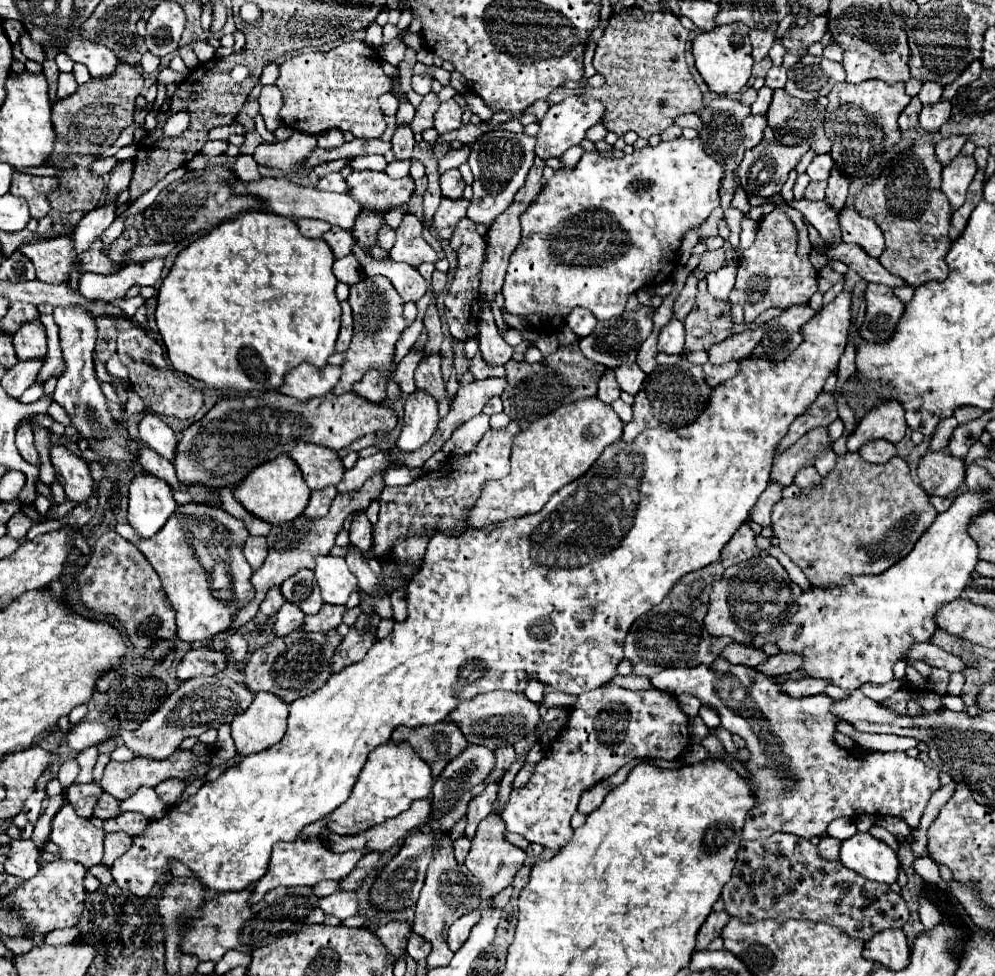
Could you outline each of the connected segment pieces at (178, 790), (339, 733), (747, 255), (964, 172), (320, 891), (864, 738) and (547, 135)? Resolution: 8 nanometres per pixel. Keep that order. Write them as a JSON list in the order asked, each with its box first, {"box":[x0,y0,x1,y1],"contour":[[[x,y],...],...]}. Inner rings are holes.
[{"box":[155,779,187,805],"contour":[[[167,779],[167,781],[159,783],[159,785],[155,787],[155,791],[159,793],[159,797],[161,797],[167,805],[175,805],[175,803],[179,801],[179,797],[181,797],[181,793],[183,793],[185,787],[187,787],[187,783],[181,781],[181,779]]]},{"box":[111,291,851,897],"contour":[[[843,291],[831,303],[823,305],[815,313],[815,317],[801,327],[799,333],[803,335],[803,343],[793,353],[789,353],[783,361],[775,361],[767,353],[751,355],[743,359],[739,365],[739,373],[733,379],[727,379],[719,383],[717,387],[713,387],[707,409],[691,425],[685,425],[673,431],[645,429],[631,443],[625,443],[623,439],[615,441],[601,453],[601,457],[591,465],[591,469],[585,475],[581,475],[579,479],[559,489],[539,513],[501,521],[501,525],[491,525],[485,529],[467,529],[461,537],[447,537],[443,533],[435,533],[429,541],[421,571],[407,585],[407,619],[403,623],[395,623],[391,635],[375,641],[363,661],[345,667],[341,673],[331,675],[329,681],[321,689],[313,691],[309,697],[301,697],[293,701],[289,705],[289,711],[291,711],[289,727],[277,745],[257,755],[247,755],[237,767],[227,769],[215,781],[207,781],[193,797],[189,797],[187,801],[181,801],[179,807],[171,807],[161,819],[149,821],[145,833],[133,837],[132,845],[127,849],[127,853],[113,864],[111,870],[114,882],[119,887],[123,887],[125,891],[129,891],[131,895],[147,897],[156,884],[158,876],[167,874],[169,861],[177,859],[185,863],[191,871],[195,871],[201,883],[215,893],[243,891],[255,885],[265,875],[267,863],[271,857],[271,847],[277,841],[297,839],[297,835],[301,833],[305,825],[311,825],[327,817],[351,795],[353,783],[357,781],[357,775],[361,773],[361,767],[367,755],[375,747],[387,743],[393,729],[401,725],[417,729],[423,725],[435,725],[443,721],[455,709],[455,699],[465,701],[473,697],[473,687],[493,687],[501,691],[523,693],[531,679],[539,679],[543,685],[551,685],[559,693],[577,697],[579,693],[605,685],[611,677],[617,675],[617,665],[623,659],[623,639],[625,639],[625,633],[635,623],[635,619],[641,617],[645,611],[649,611],[653,605],[661,603],[663,597],[669,593],[669,589],[683,575],[703,569],[709,563],[717,561],[725,543],[729,543],[733,533],[747,521],[749,511],[753,509],[757,497],[769,485],[769,469],[771,469],[777,445],[789,431],[789,425],[795,421],[795,417],[805,413],[809,405],[817,399],[817,395],[823,391],[825,379],[837,371],[839,357],[843,355],[843,349],[849,337],[849,325],[851,325],[851,291]]]},{"box":[729,209,818,323],"contour":[[[775,209],[759,221],[757,239],[743,253],[743,257],[739,261],[739,273],[737,273],[735,287],[729,295],[729,301],[741,305],[743,313],[745,313],[745,323],[751,323],[765,309],[771,309],[771,307],[785,309],[789,305],[807,303],[809,297],[818,291],[817,280],[818,273],[811,265],[811,261],[805,259],[805,265],[803,265],[803,259],[797,257],[797,227],[783,211]],[[751,277],[759,277],[763,281],[765,291],[753,291],[749,287]]]},{"box":[943,153,977,209],"contour":[[[959,153],[947,167],[943,167],[943,193],[951,201],[951,209],[959,209],[965,201],[965,193],[969,183],[973,181],[977,173],[977,165],[973,155],[963,155]]]},{"box":[313,881,337,897],"contour":[[[321,881],[313,887],[313,895],[317,895],[317,897],[325,897],[335,891],[337,891],[337,881]]]},{"box":[837,723,917,751],"contour":[[[847,723],[837,725],[839,731],[849,735],[861,749],[865,751],[907,751],[911,747],[917,747],[917,739],[907,739],[899,735],[871,735],[871,733],[861,733],[853,729]]]},{"box":[535,95,605,159],"contour":[[[575,95],[575,97],[567,97],[563,103],[553,105],[545,117],[539,121],[539,133],[537,133],[537,143],[535,143],[535,155],[541,159],[551,159],[551,157],[559,157],[561,153],[565,153],[569,147],[579,145],[585,139],[585,131],[589,127],[593,127],[595,123],[601,121],[605,113],[605,107],[601,105],[601,101],[595,101],[591,97],[585,95]]]}]

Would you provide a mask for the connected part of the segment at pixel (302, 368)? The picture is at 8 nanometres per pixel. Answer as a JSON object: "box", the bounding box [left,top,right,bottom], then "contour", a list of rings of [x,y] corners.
{"box":[279,363,341,401],"contour":[[[301,363],[285,375],[285,381],[279,393],[295,397],[299,401],[323,397],[335,387],[339,377],[341,377],[341,367],[335,367],[335,365],[315,367],[309,363]]]}

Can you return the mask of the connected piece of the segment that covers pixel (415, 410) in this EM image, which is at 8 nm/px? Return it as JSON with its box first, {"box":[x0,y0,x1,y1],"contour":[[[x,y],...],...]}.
{"box":[397,391,439,451],"contour":[[[415,391],[407,395],[403,429],[397,439],[397,447],[401,451],[417,451],[429,441],[429,437],[437,429],[437,423],[439,413],[435,397],[429,397],[429,393],[425,391]]]}

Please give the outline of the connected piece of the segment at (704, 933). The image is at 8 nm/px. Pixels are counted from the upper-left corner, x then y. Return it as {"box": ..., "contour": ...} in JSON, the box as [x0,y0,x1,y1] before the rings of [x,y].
{"box":[695,911,729,949],"contour":[[[713,911],[707,917],[707,921],[703,923],[703,927],[699,929],[699,933],[697,933],[697,945],[695,945],[695,949],[707,949],[709,943],[715,937],[721,935],[721,929],[727,925],[727,921],[729,921],[729,915],[725,911],[721,911],[721,913]]]}

